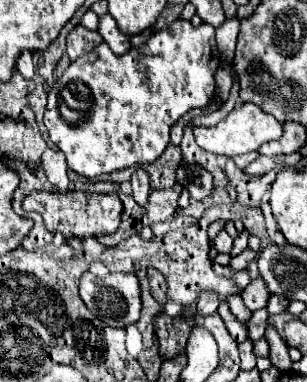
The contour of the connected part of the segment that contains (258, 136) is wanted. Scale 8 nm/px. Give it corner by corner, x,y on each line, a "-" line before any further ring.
240,104
216,126
208,126
208,128
196,126
194,136
202,150
212,152
216,156
232,158
232,156
240,156
240,154
258,150
262,144
266,144
270,140
278,140
282,136
282,124
274,116
266,114
262,108
256,108
256,104

